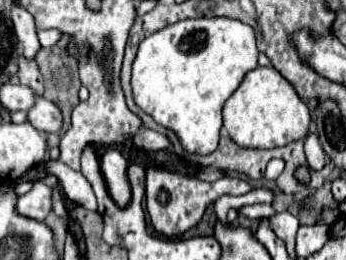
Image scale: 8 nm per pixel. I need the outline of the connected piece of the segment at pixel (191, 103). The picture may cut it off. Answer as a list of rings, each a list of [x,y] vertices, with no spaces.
[[[187,18],[147,36],[133,62],[135,104],[171,128],[187,152],[211,154],[219,142],[221,108],[243,76],[257,68],[255,32],[235,18]]]

